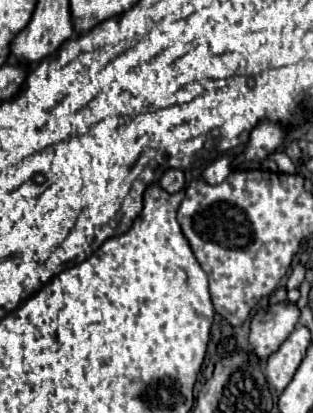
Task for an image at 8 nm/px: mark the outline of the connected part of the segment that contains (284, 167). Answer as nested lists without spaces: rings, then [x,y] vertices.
[[[275,151],[268,158],[276,162],[279,172],[286,174],[294,174],[297,172],[295,164],[283,151]]]

